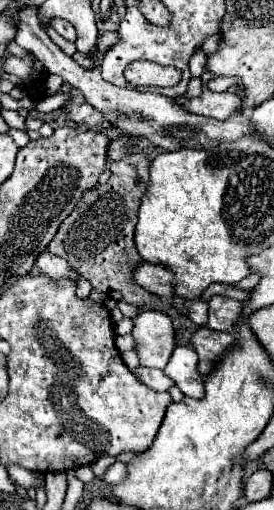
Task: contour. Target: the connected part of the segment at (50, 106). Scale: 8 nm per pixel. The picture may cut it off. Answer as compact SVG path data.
M59 93L55 97L41 97L41 101L35 103L35 111L39 111L39 113L51 113L55 109L61 109L67 101L69 101L69 95L63 95L63 93Z

